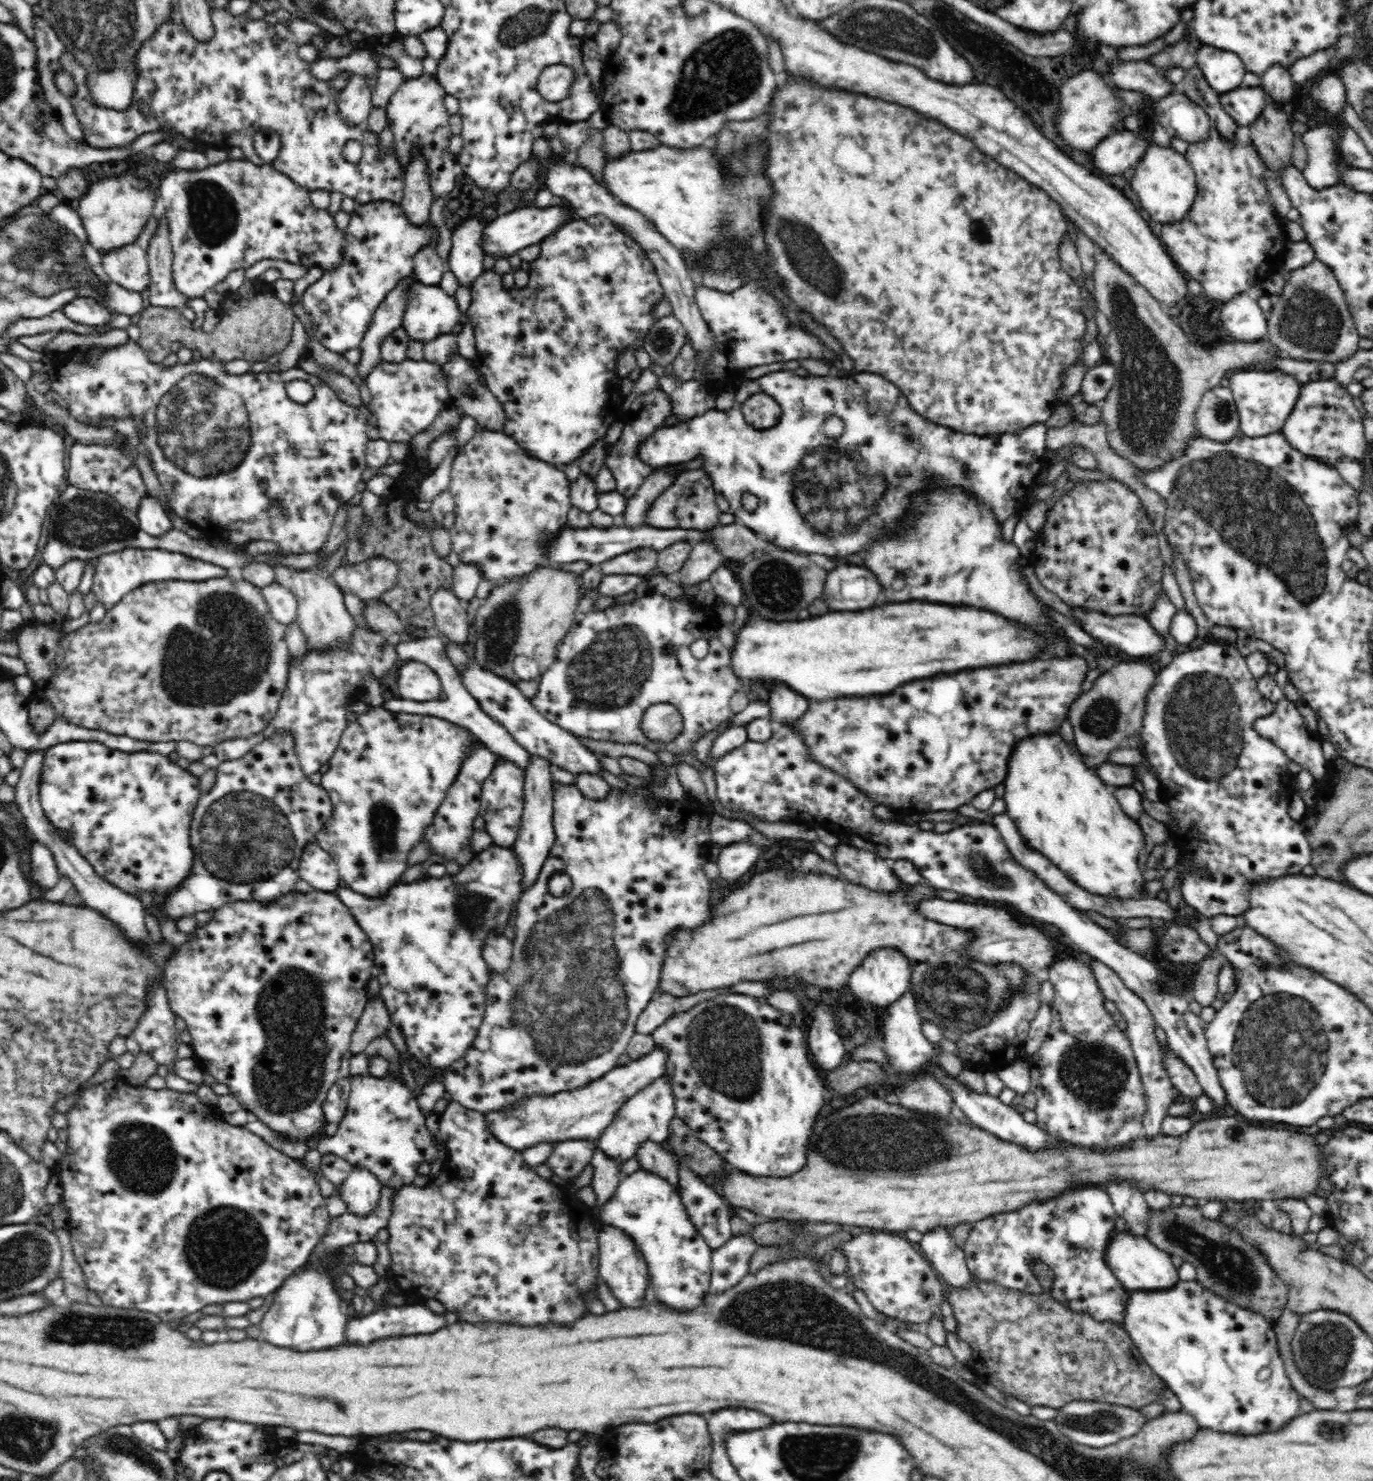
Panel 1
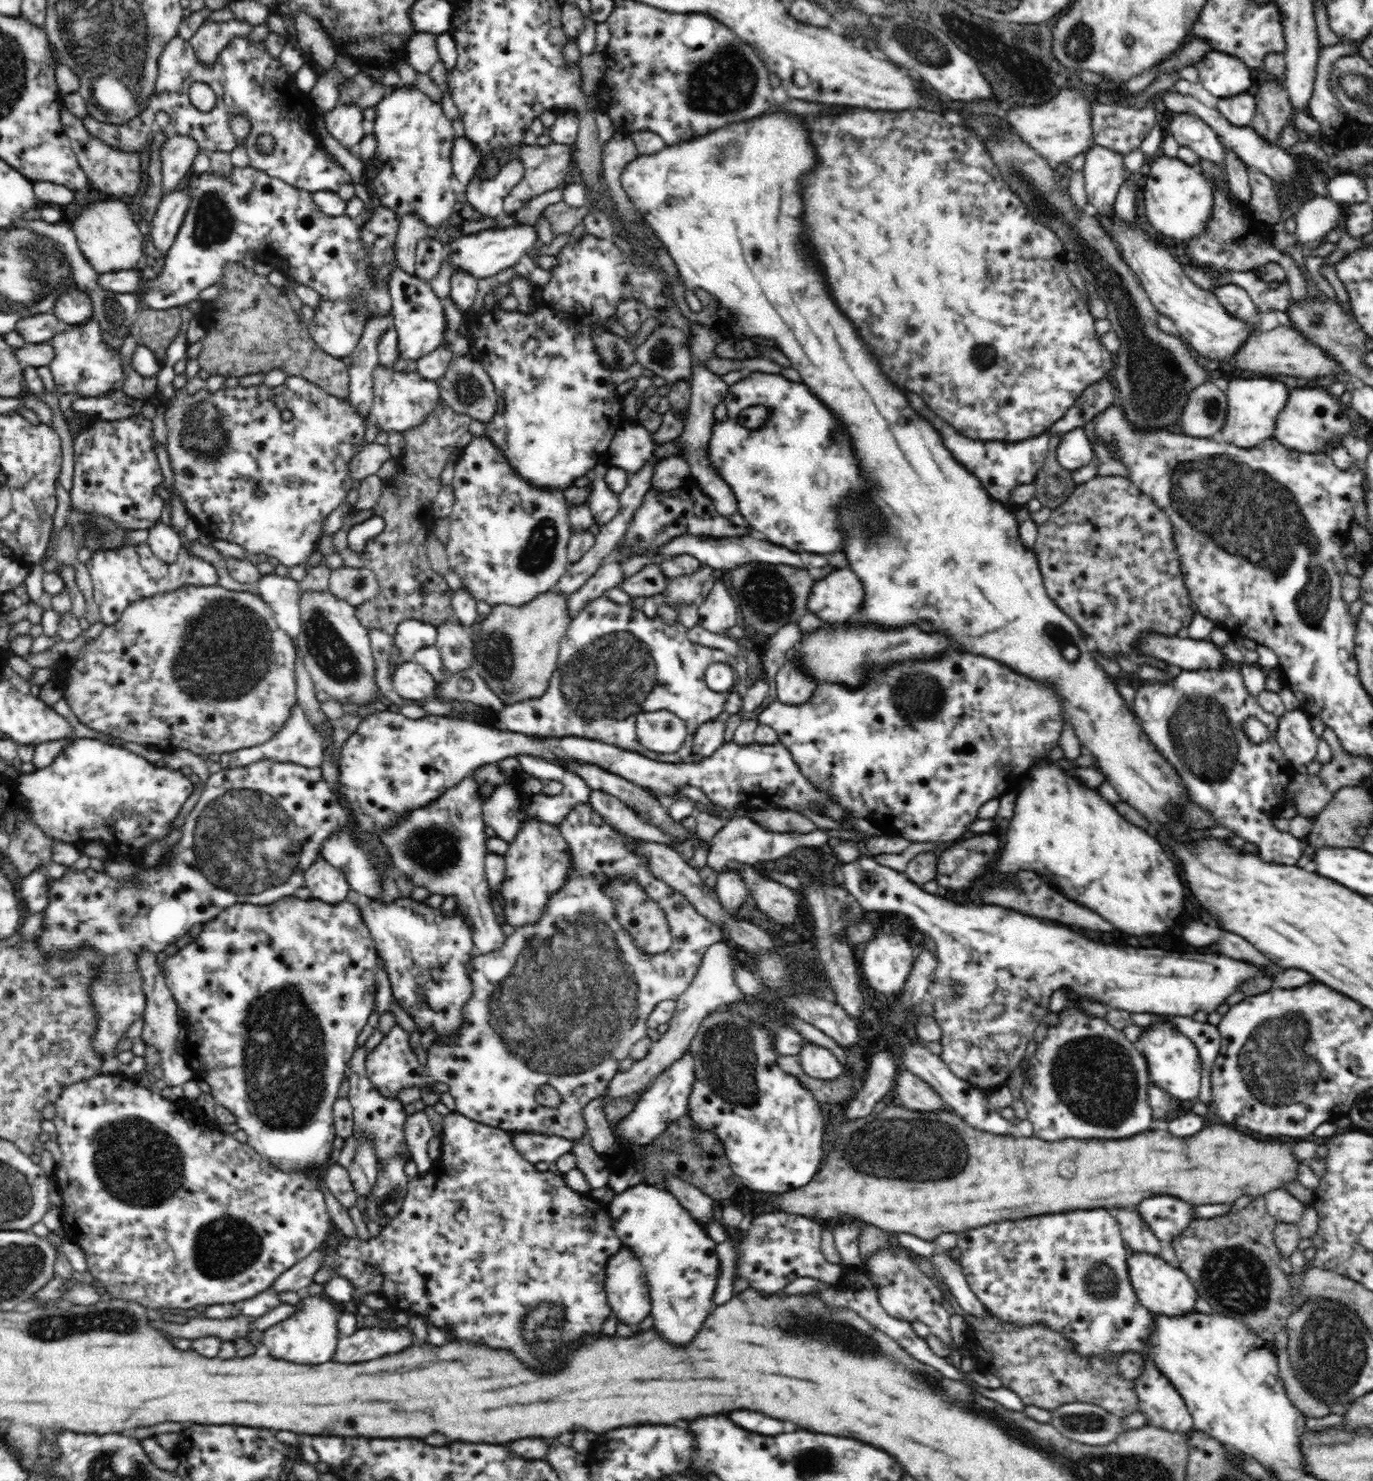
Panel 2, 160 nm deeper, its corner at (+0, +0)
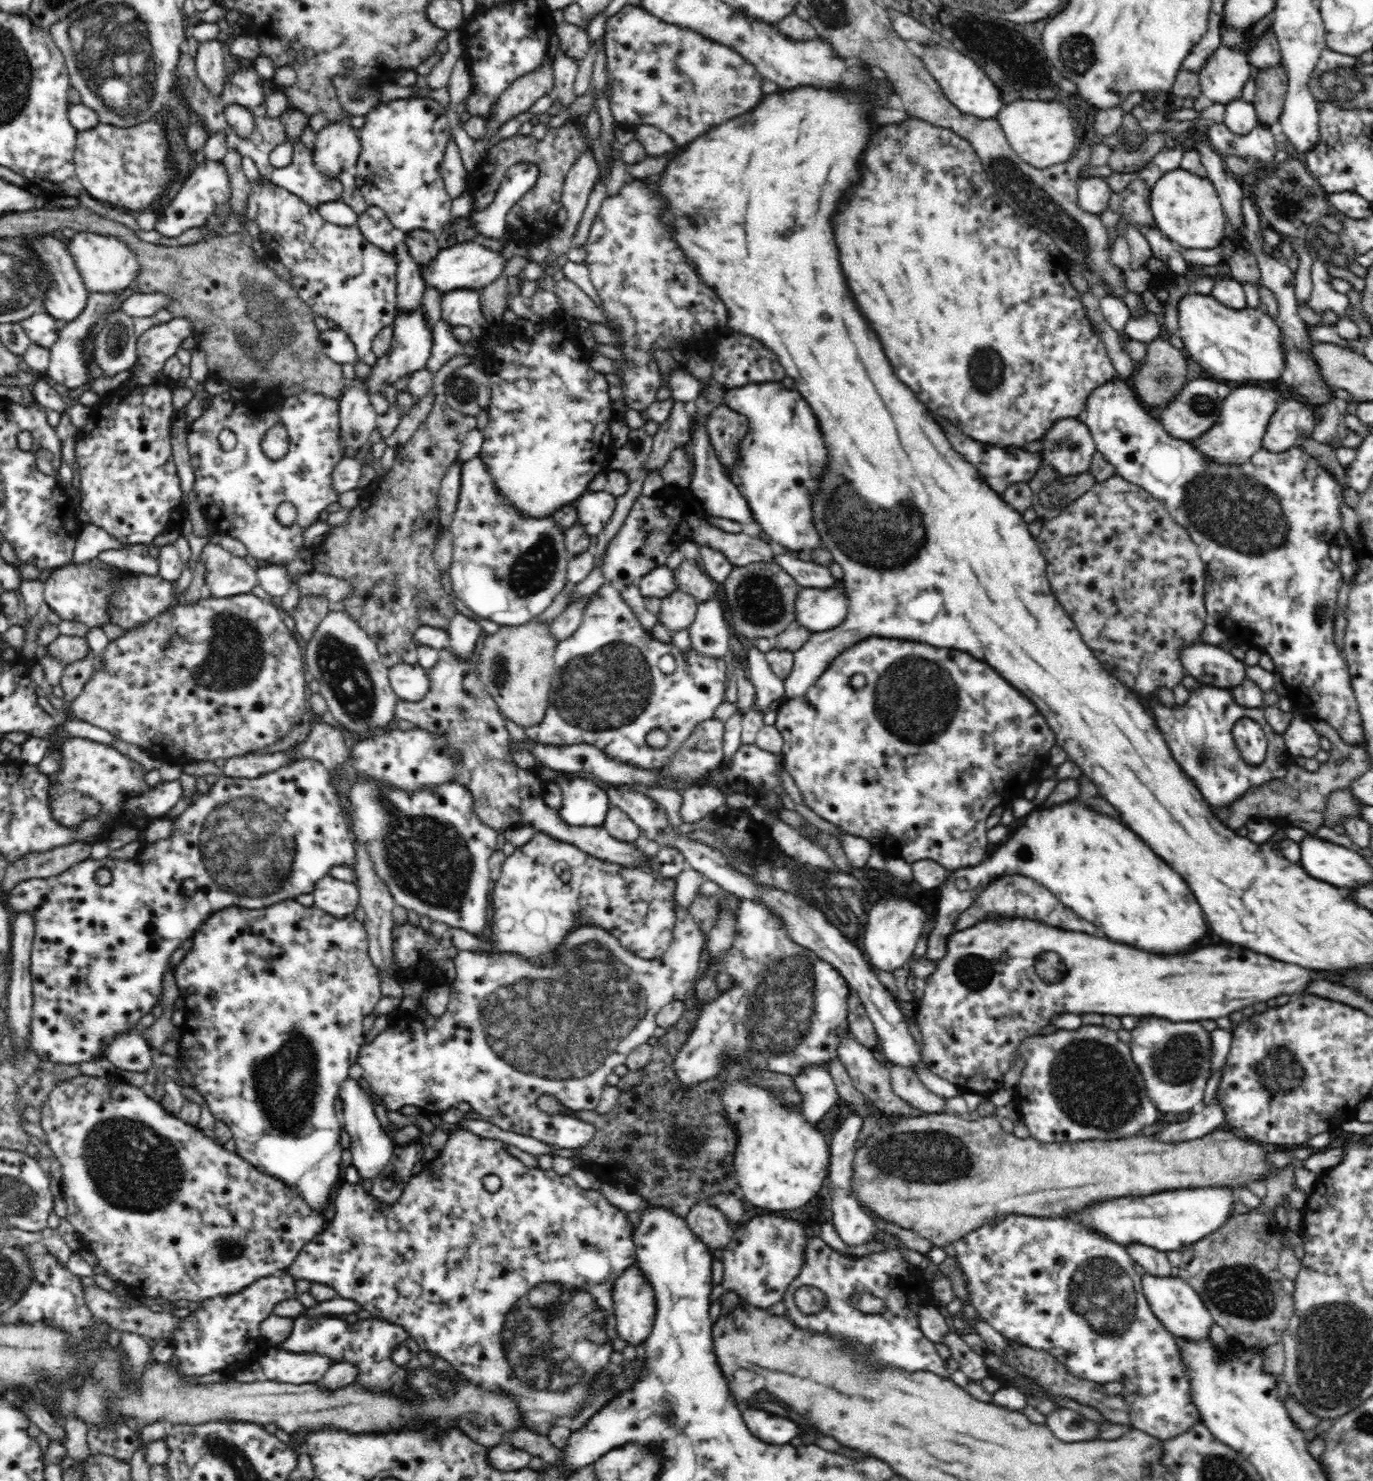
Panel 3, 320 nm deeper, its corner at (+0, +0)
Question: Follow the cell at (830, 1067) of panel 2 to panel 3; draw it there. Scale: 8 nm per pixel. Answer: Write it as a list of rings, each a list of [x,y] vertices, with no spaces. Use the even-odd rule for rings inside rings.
[[[806,1066],[793,1078],[800,1093],[800,1111],[806,1123],[816,1126],[839,1099],[828,1066]]]

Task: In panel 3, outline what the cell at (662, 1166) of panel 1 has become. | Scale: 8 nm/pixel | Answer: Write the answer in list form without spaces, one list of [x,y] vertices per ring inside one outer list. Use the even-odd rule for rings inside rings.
[[[698,1200],[685,1216],[688,1228],[700,1238],[708,1251],[723,1250],[732,1241],[734,1228],[720,1209],[710,1206],[705,1200]]]

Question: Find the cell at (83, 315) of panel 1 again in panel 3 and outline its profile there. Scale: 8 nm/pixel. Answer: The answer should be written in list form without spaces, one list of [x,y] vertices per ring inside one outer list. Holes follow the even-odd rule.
[[[41,235],[32,237],[35,237],[35,239],[31,241],[28,241],[26,236],[22,237],[19,247],[23,245],[25,248],[29,248],[37,256],[37,261],[41,264],[41,268],[54,281],[54,284],[50,284],[50,288],[45,294],[45,300],[43,301],[45,304],[44,312],[57,319],[60,324],[72,322],[85,309],[89,296],[76,263],[72,255],[66,251],[66,245],[54,236]]]

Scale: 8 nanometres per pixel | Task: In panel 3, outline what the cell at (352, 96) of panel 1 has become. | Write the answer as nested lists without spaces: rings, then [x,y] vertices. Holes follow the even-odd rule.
[[[348,117],[340,122],[332,122],[317,132],[317,139],[312,150],[312,159],[316,163],[316,169],[320,170],[322,175],[339,179],[339,175],[346,170],[354,171],[361,150],[359,134],[348,124]]]

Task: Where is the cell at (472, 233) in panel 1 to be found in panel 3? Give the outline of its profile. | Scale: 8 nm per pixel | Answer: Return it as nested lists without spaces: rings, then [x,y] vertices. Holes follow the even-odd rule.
[[[457,289],[442,296],[441,319],[449,325],[468,326],[476,342],[488,330],[489,324],[481,311],[479,290]]]

